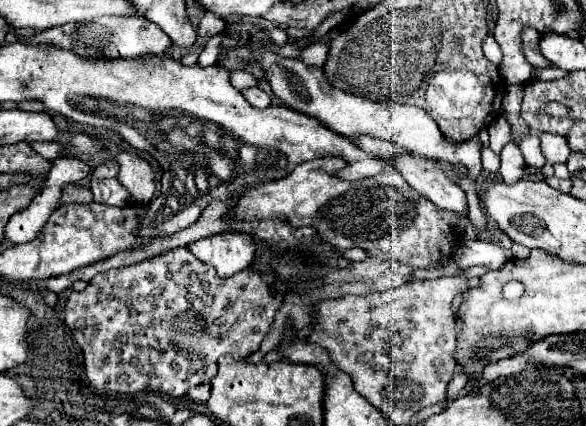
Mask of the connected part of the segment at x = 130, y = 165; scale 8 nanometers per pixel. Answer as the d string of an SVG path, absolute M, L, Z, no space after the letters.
M120 152L116 156L118 164L120 164L120 172L118 172L118 180L132 192L132 196L136 200L142 202L150 202L152 194L154 194L154 170L150 166L148 160L134 160L130 152Z

